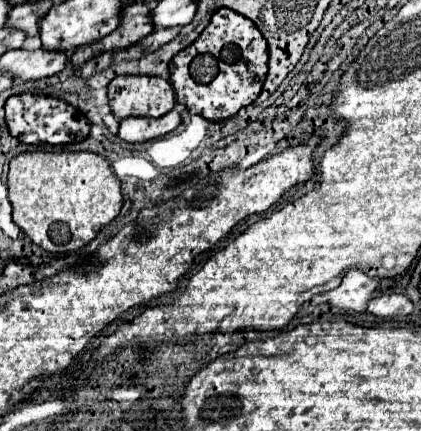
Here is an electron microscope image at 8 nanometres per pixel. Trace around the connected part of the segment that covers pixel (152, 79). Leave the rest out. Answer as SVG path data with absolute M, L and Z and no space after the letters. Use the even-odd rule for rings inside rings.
M118 76L108 88L110 108L116 118L162 116L176 104L172 84L160 76Z

